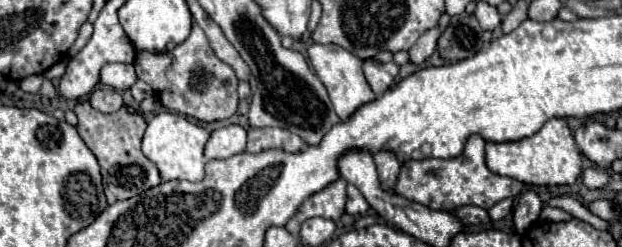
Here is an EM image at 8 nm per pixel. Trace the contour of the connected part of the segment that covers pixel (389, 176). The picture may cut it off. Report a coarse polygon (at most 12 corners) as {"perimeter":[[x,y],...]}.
{"perimeter":[[389,151],[373,157],[379,183],[393,191],[401,161]]}

